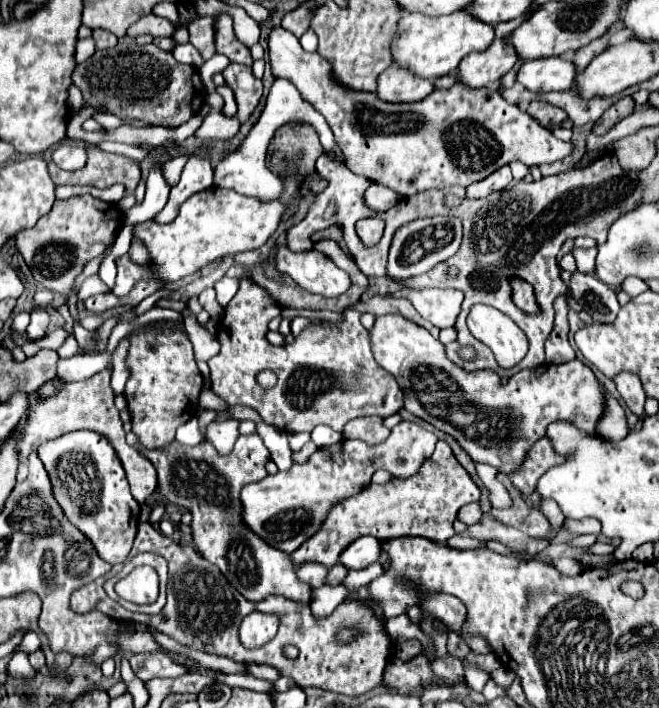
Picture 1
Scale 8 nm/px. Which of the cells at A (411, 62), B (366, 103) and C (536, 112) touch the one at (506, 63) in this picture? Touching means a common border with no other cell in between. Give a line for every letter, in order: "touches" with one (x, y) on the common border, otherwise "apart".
A: touches (470, 53)
B: touches (476, 87)
C: apart

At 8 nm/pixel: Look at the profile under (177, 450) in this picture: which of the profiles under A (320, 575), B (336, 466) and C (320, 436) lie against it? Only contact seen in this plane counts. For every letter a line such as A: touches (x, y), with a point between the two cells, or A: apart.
A: touches (302, 581)
B: touches (247, 526)
C: apart

